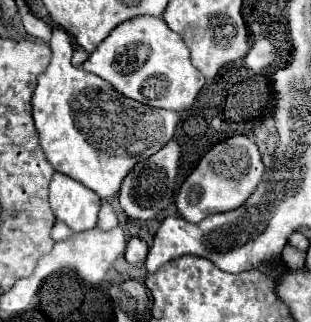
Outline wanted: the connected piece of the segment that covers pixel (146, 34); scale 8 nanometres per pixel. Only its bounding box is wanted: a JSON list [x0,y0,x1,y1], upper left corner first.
[82,16,204,112]

